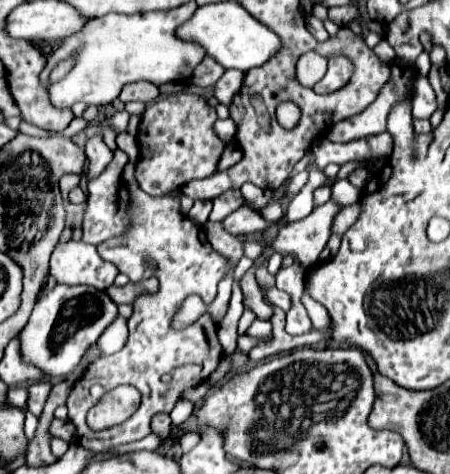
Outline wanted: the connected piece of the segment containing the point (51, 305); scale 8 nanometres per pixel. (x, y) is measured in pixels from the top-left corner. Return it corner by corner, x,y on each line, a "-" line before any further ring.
57,285
35,305
29,323
21,331
21,355
27,363
37,365
51,377
67,377
79,365
89,345
101,337
105,327
109,327
117,315
119,309
105,291
85,285

